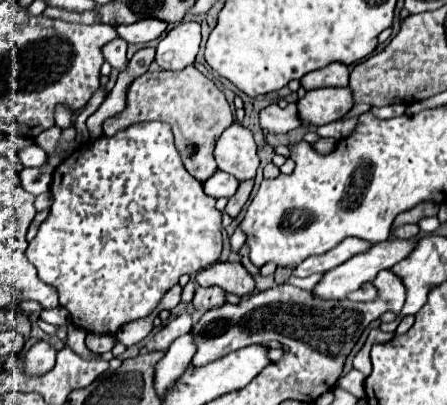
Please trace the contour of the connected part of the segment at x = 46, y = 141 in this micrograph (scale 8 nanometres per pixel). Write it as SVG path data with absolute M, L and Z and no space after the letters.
M51 127L51 129L43 131L43 133L35 139L35 143L37 143L41 149L45 149L47 153L53 153L53 151L57 149L59 135L61 135L61 129L59 129L59 127Z

